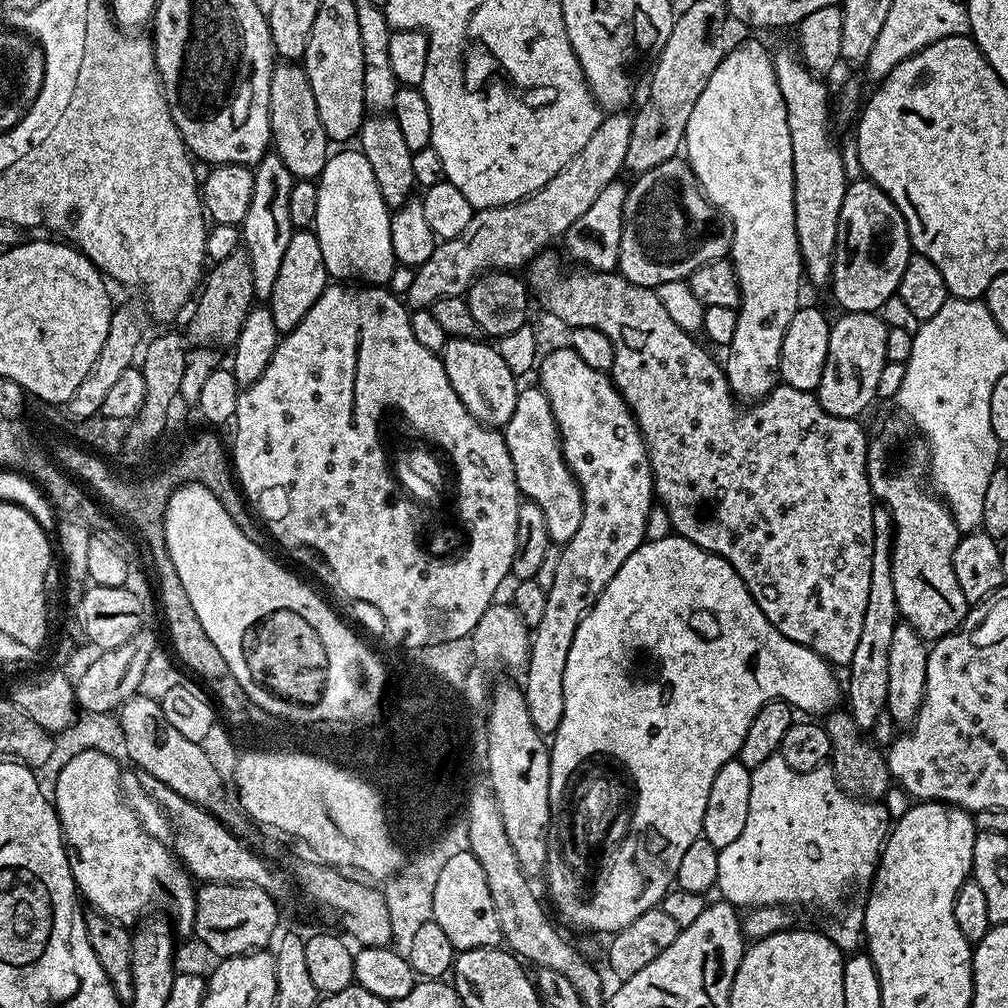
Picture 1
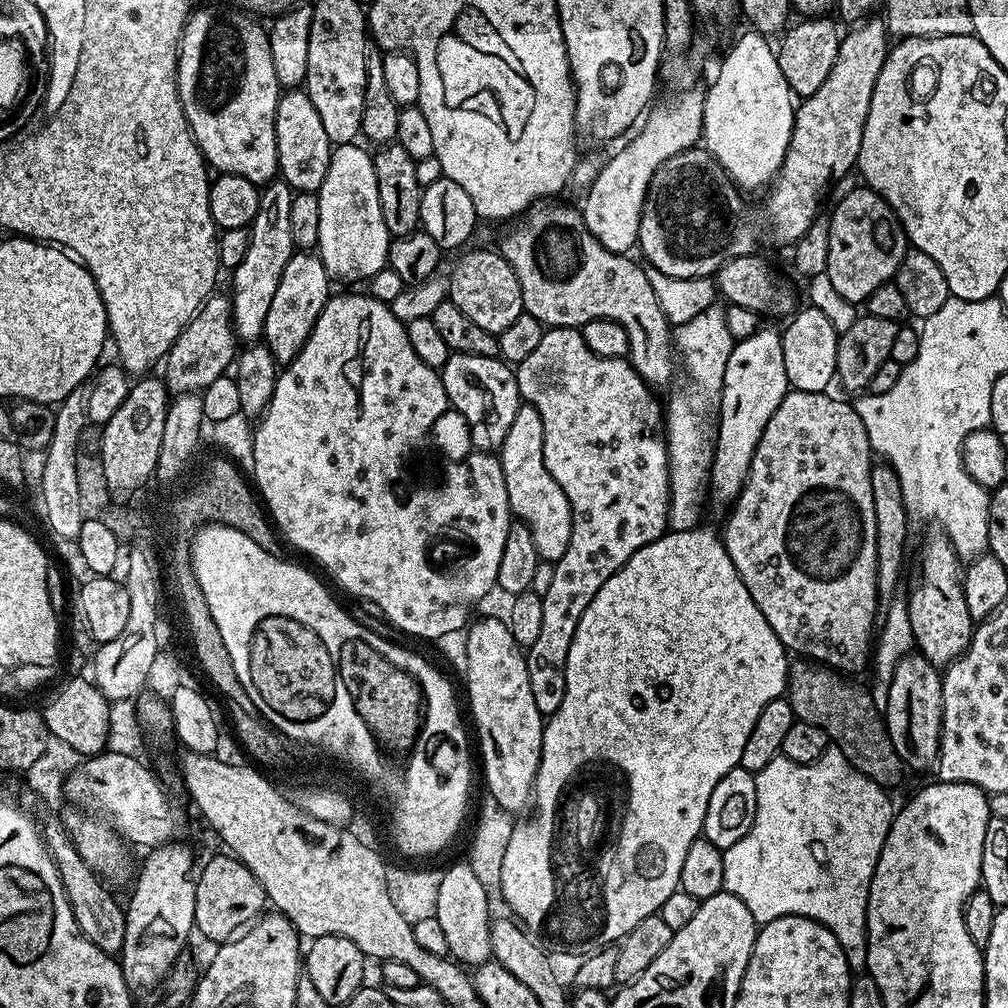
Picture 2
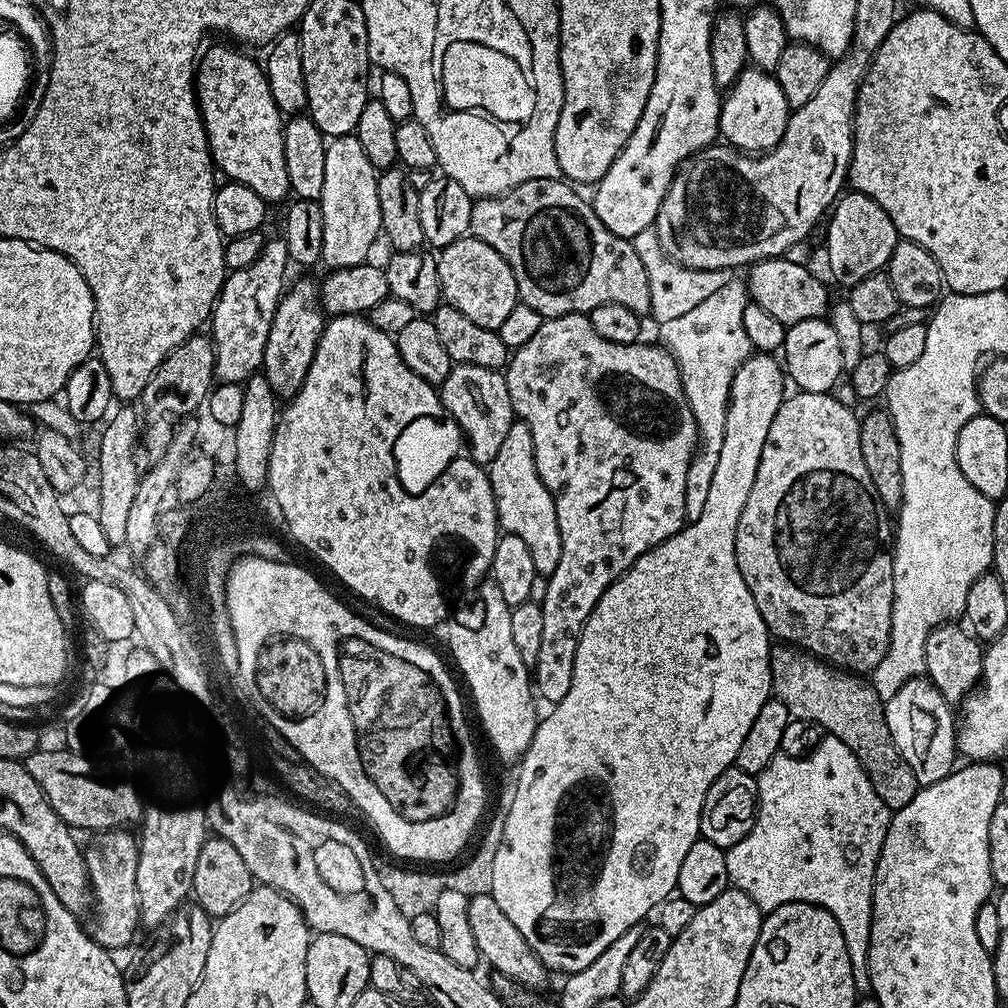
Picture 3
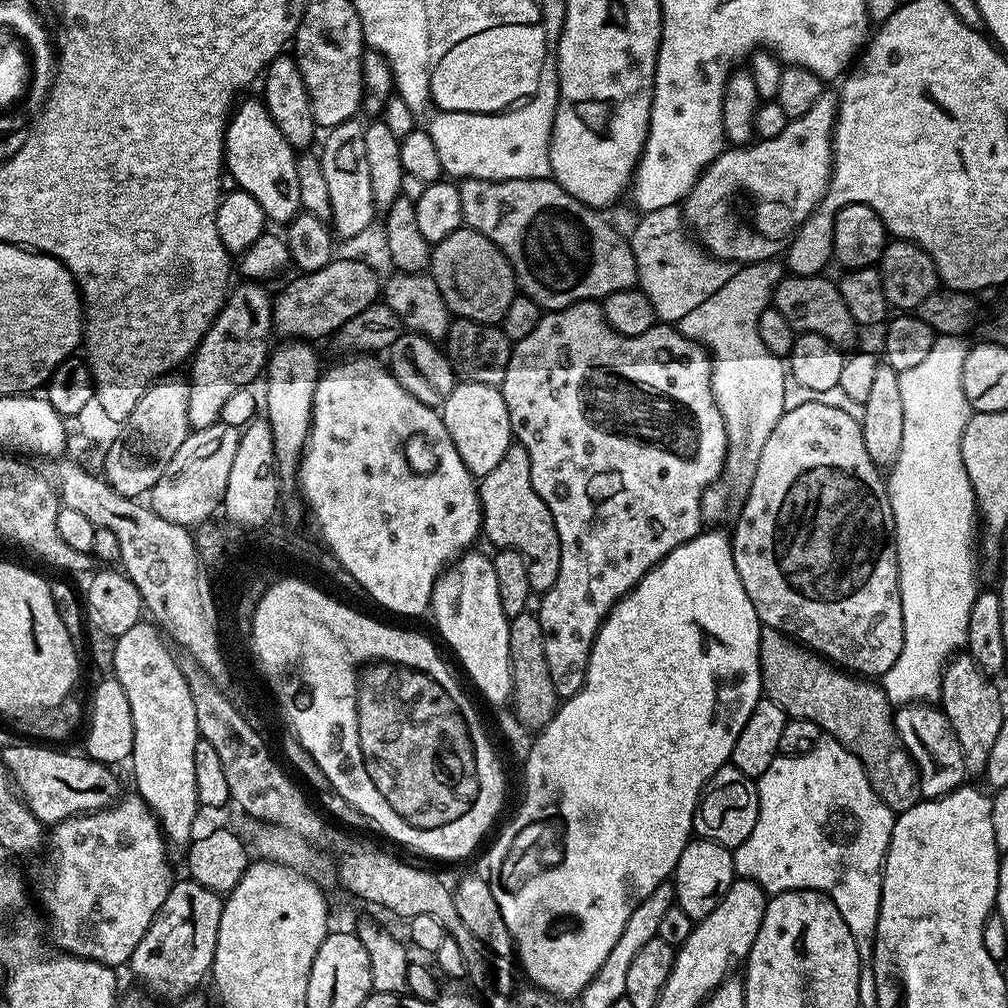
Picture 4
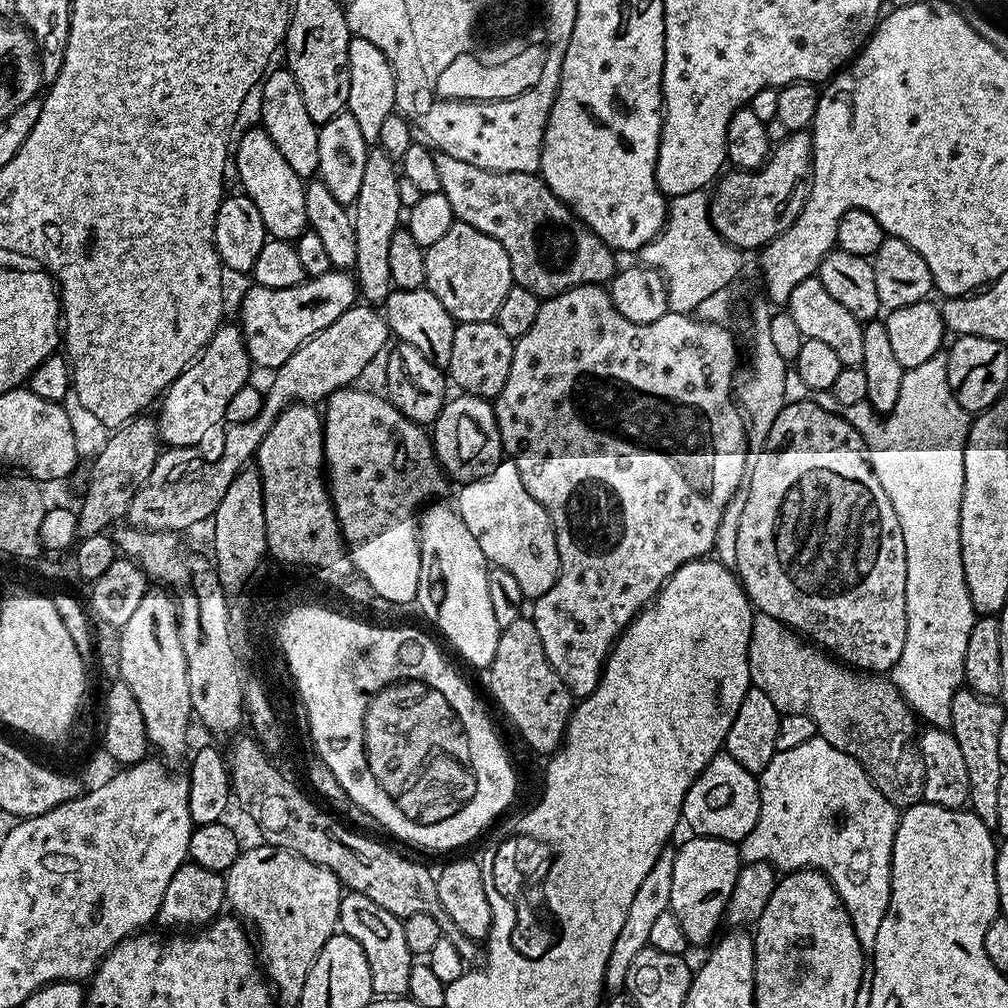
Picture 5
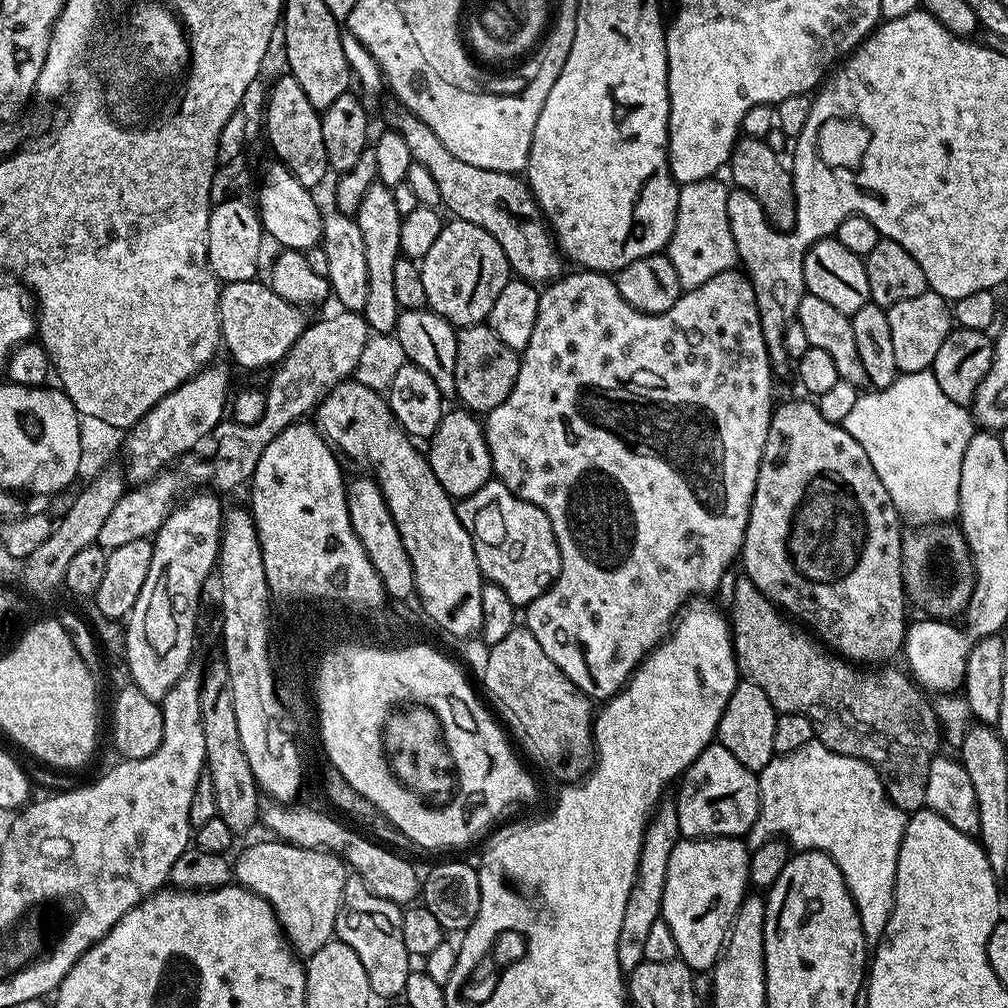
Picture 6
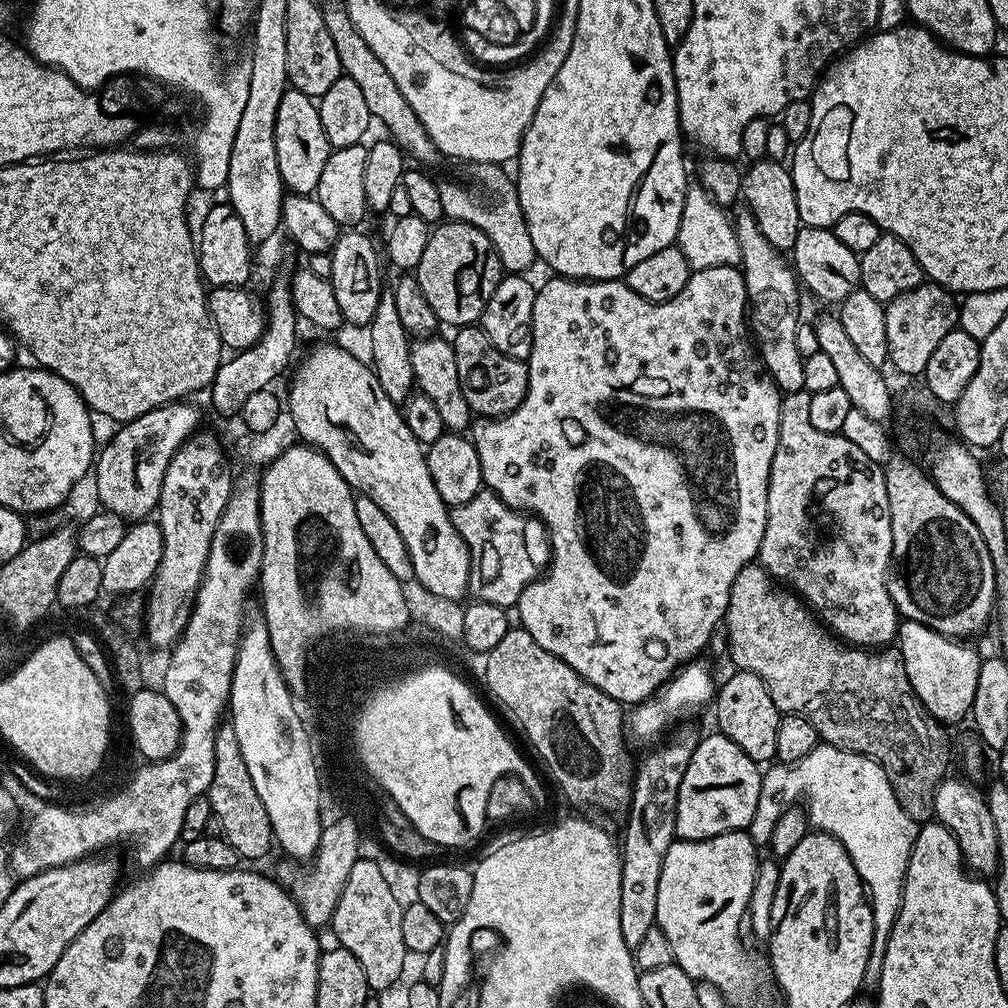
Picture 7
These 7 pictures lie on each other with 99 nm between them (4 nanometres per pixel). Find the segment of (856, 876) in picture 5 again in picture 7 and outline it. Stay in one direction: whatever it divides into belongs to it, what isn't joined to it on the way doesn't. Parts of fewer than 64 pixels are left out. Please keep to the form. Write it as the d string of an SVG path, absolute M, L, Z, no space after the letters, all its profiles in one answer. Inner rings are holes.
M829 747L828 756L823 750L811 752L796 764L773 763L763 769L760 777L760 793L758 794L758 810L754 810L752 825L746 830L757 846L767 845L770 834L774 830L774 822L778 822L781 814L787 808L793 807L803 796L816 800L824 788L824 775L828 772L828 824L826 830L834 838L846 846L846 854L850 854L850 862L854 862L854 870L858 870L860 881L865 886L866 895L872 905L874 914L874 942L866 962L865 981L872 986L880 983L880 963L886 950L886 942L894 922L898 918L898 910L904 893L904 879L910 862L912 847L916 841L918 831L917 821L912 820L898 806L898 798L894 798L894 790L890 786L890 778L886 778L886 770L880 764L875 764L869 756L847 752L841 748Z

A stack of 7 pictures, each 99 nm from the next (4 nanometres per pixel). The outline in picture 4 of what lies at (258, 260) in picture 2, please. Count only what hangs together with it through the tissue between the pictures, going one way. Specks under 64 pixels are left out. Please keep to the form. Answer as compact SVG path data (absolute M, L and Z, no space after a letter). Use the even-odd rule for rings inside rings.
M240 282L227 293L223 308L216 320L208 327L208 333L200 339L191 357L192 376L188 381L188 426L189 429L209 428L219 421L223 404L230 394L239 388L247 388L256 375L263 373L270 355L268 334L273 331L273 297L263 283Z

